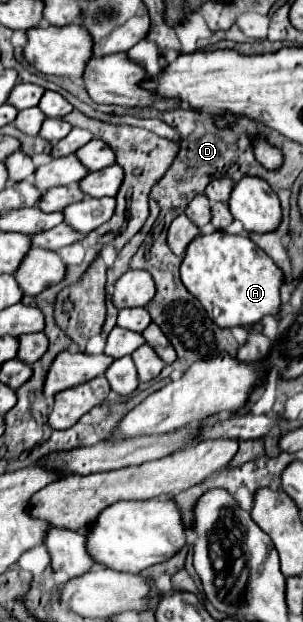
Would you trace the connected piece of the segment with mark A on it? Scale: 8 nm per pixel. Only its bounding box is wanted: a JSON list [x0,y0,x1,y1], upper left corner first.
[181,231,285,329]

